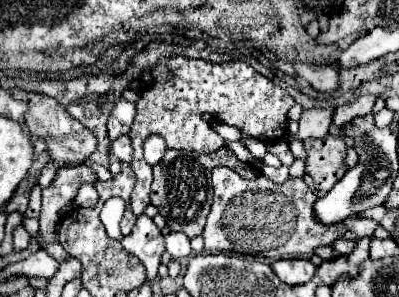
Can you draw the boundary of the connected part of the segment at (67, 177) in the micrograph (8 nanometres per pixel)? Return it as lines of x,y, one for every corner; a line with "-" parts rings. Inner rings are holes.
87,165
77,167
63,167
57,171
53,183
43,189
43,207
41,207
41,223
53,225
59,221
59,209
67,203
71,203
79,187
83,183
97,183
97,175

